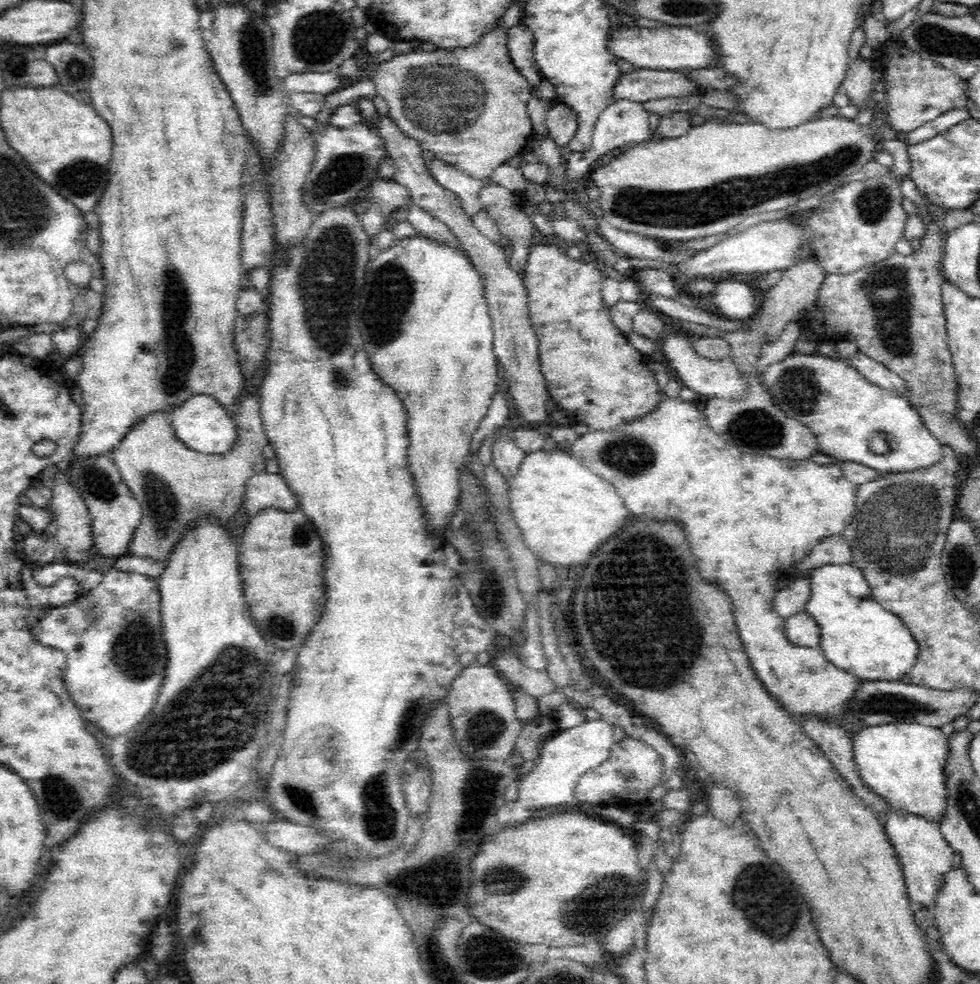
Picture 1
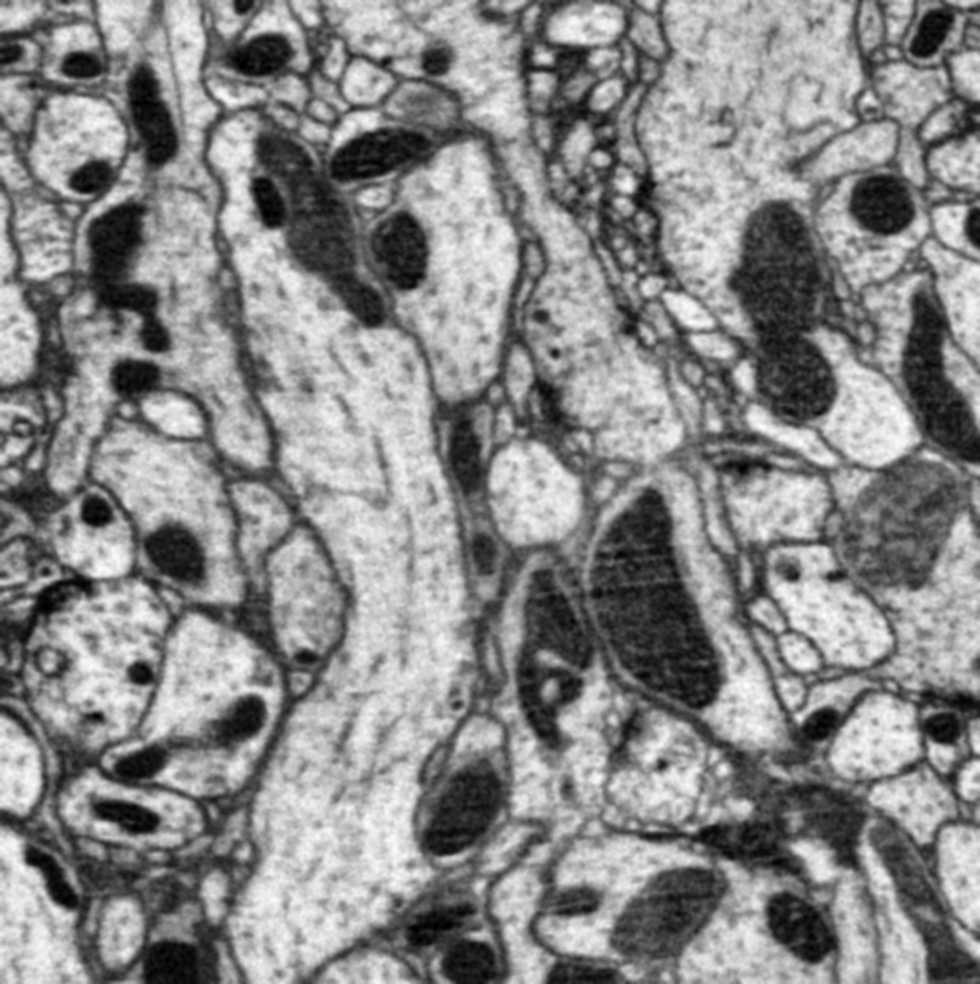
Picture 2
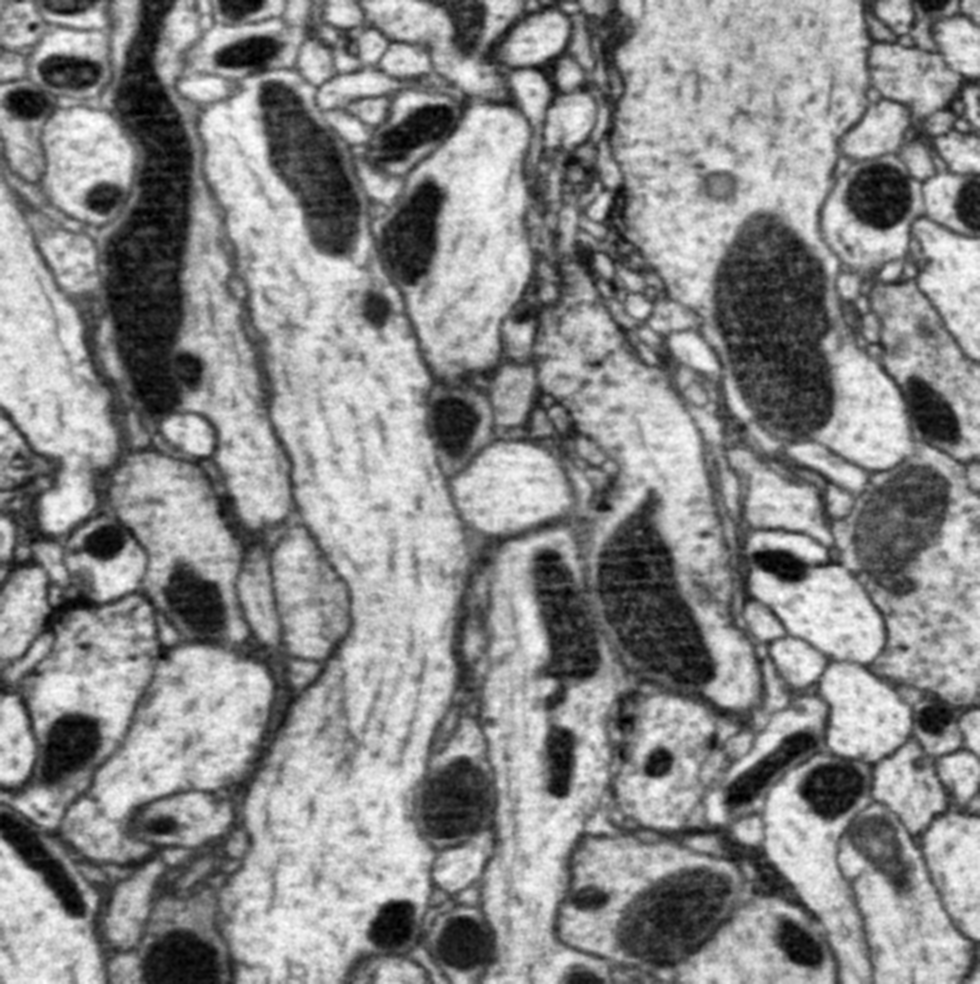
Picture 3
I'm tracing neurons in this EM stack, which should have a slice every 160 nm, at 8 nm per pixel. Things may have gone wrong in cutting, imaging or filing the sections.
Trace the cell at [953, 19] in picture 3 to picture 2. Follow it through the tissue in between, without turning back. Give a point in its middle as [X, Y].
[978, 77]

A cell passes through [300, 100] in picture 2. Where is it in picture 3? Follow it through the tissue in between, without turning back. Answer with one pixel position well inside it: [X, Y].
[317, 61]

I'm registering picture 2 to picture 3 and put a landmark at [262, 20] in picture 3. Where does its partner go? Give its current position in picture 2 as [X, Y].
[246, 23]

